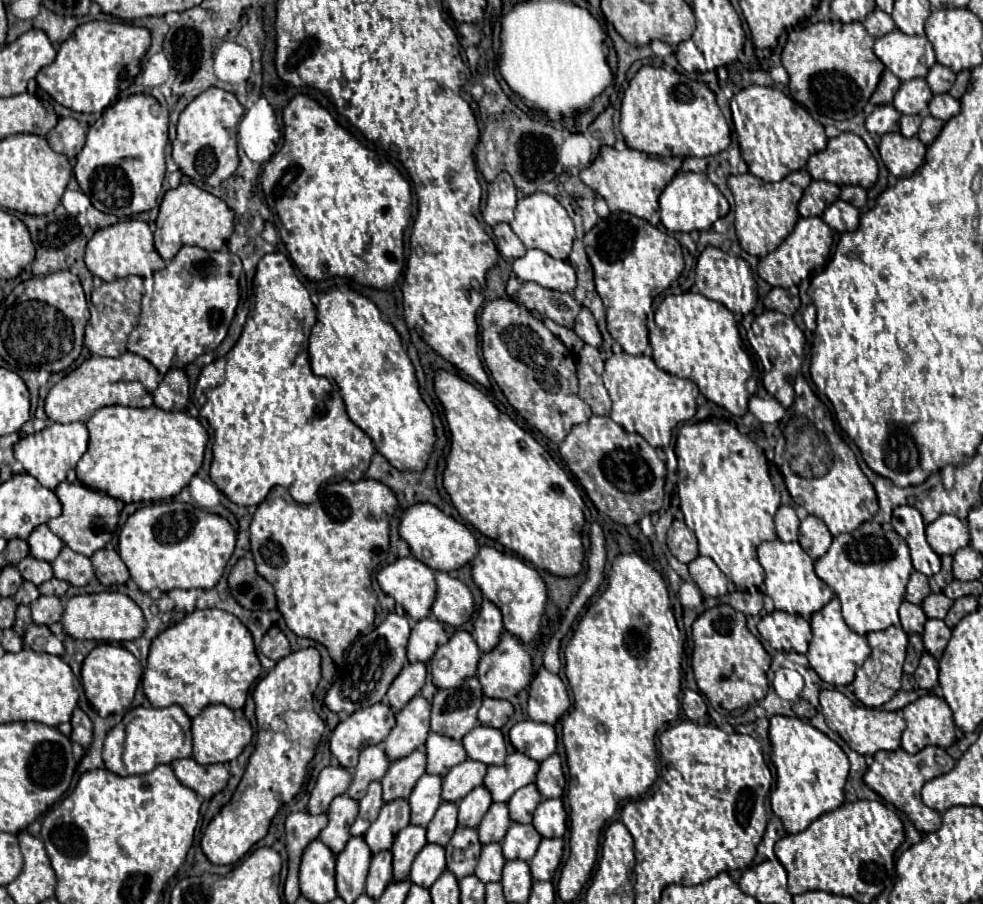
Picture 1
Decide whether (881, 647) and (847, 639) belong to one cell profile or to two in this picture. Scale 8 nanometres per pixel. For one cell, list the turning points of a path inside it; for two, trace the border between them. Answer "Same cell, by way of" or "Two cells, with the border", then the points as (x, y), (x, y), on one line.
Two cells, with the border (850, 686), (855, 679), (856, 671), (866, 662), (871, 653), (870, 644), (866, 636)

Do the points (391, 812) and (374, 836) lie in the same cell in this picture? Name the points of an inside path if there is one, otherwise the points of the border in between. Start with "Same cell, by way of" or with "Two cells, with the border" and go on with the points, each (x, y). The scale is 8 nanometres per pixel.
Same cell, by way of (391, 821), (373, 833)

